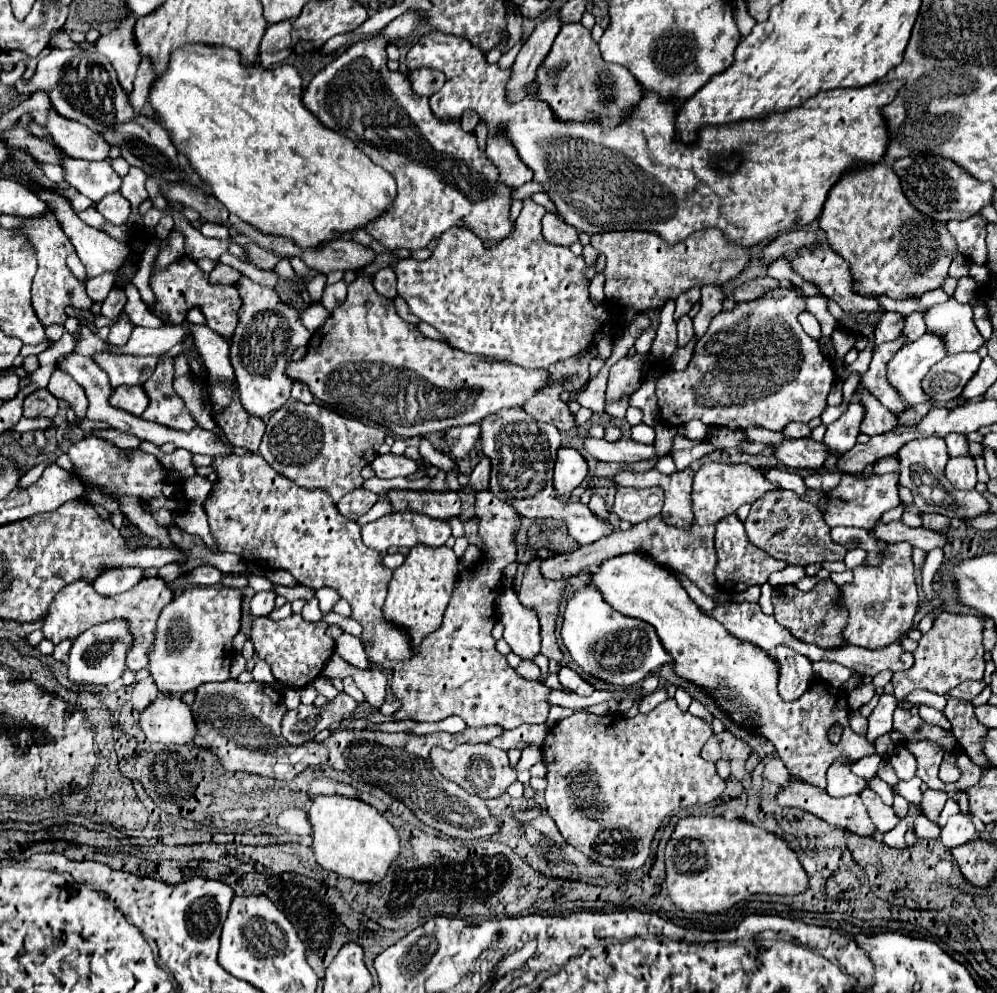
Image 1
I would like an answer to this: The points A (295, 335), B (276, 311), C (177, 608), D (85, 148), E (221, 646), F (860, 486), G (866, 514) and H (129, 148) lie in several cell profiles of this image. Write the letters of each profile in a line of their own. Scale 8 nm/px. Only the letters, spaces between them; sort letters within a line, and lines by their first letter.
A B
C E
D
F G
H

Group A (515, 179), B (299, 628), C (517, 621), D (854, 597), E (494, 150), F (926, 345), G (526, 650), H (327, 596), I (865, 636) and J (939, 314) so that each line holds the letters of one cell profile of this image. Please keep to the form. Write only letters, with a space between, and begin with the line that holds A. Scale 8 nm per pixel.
A E
B
C G
D I
F
H
J

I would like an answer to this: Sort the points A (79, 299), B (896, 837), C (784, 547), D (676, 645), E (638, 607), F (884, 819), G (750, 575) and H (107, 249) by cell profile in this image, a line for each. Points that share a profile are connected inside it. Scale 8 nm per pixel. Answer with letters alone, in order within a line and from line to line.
A
B
C
D E
F
G
H

